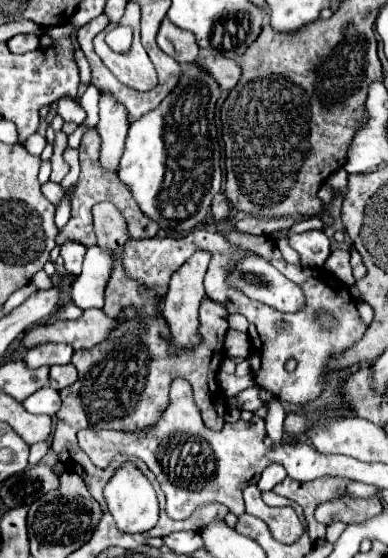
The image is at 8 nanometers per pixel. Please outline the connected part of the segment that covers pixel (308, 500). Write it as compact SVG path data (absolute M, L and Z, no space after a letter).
M330 476L316 478L309 482L298 482L286 477L280 484L274 486L274 492L300 504L304 510L306 522L312 522L316 506L320 502L338 498L338 494L346 490L346 484L348 484L346 478L330 478Z

